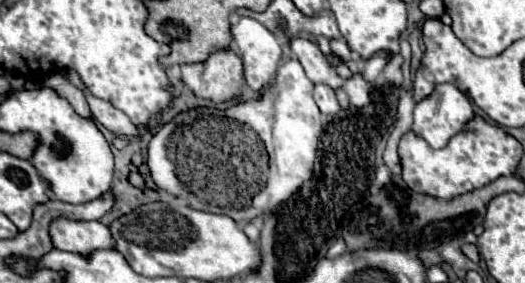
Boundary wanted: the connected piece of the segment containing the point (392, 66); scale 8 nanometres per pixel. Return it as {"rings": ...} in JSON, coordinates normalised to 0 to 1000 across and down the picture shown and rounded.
{"rings":[[[754,191],[754,198],[739,219],[739,233],[731,240],[731,269],[735,269],[739,297],[747,297],[747,304],[766,304],[766,254],[762,254],[762,226],[766,226],[766,198],[762,198],[762,191]]]}

